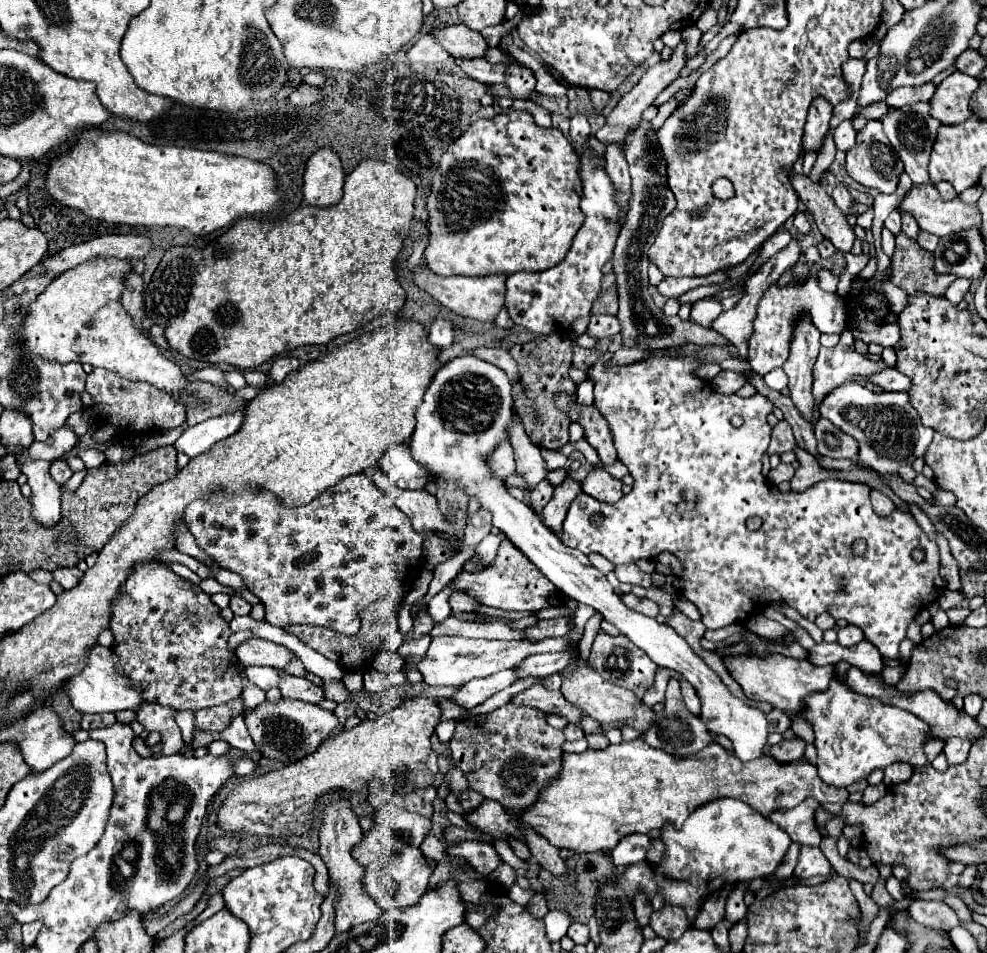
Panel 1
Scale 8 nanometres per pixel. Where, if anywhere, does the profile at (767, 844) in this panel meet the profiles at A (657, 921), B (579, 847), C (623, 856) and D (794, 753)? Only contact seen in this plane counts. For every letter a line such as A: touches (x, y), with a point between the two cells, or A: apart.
A: touches (683, 910)
B: touches (711, 802)
C: touches (635, 863)
D: apart

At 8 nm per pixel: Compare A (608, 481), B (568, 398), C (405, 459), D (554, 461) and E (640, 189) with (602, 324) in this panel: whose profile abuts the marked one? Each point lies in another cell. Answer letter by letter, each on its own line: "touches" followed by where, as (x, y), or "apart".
A: apart
B: apart
C: apart
D: apart
E: touches (619, 323)

